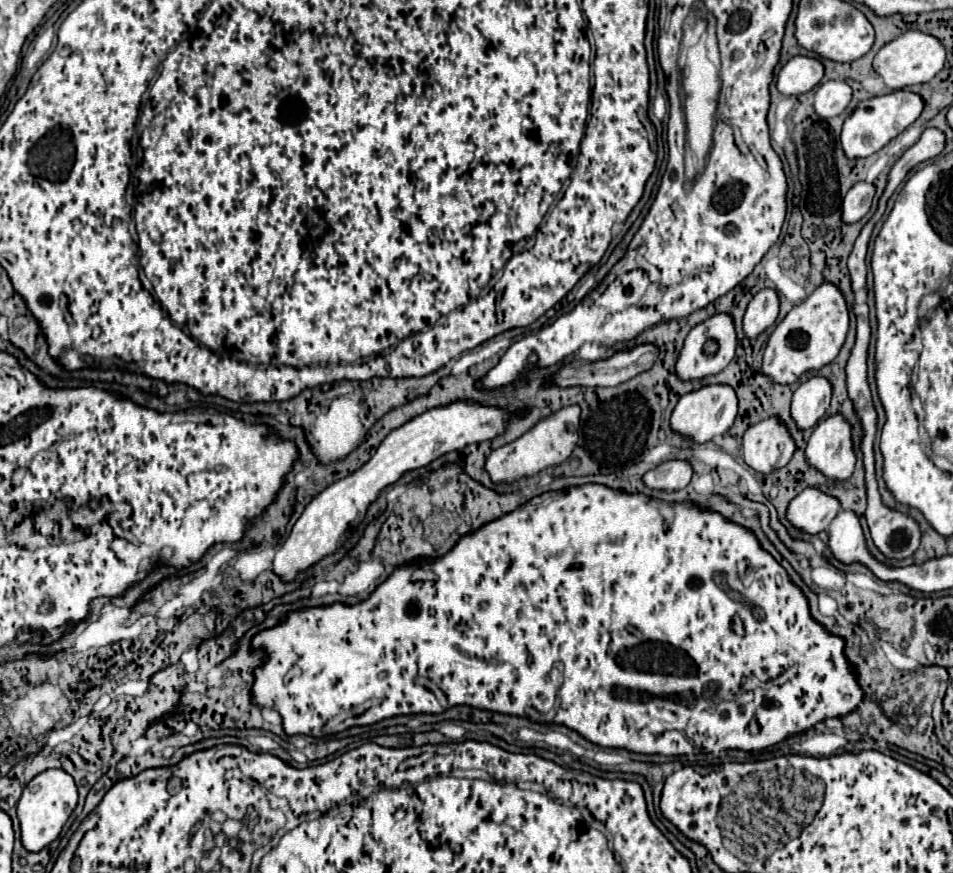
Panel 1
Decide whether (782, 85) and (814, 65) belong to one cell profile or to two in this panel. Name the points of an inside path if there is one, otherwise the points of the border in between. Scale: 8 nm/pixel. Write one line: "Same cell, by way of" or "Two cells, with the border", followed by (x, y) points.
Same cell, by way of (799, 79)

